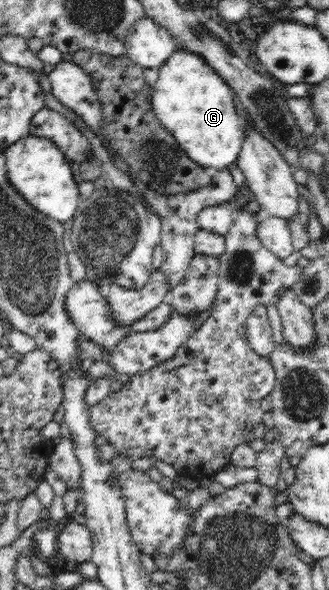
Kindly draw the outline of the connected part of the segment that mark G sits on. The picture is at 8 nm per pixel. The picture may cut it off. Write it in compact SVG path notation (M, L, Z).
M178 48L158 68L158 81L152 89L151 105L158 122L177 140L179 147L191 161L205 168L225 169L230 163L237 161L245 139L246 121L238 115L234 98L231 88L201 55Z

